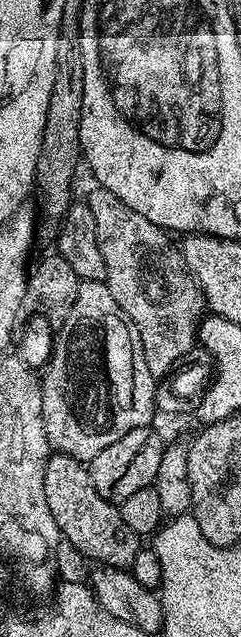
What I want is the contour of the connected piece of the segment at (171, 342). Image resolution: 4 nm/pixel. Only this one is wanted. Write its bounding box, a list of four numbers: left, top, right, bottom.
[87,187,207,379]

